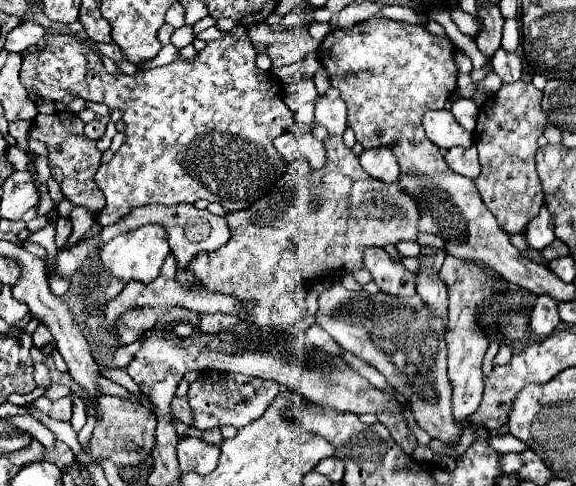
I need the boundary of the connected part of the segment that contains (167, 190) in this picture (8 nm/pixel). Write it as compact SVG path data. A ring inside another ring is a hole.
M235 25L233 31L229 31L221 41L209 41L207 47L197 53L195 61L193 63L187 63L187 61L173 61L169 65L163 65L163 67L155 67L155 69L149 69L149 71L139 71L137 75L109 75L101 63L101 57L91 51L89 43L83 43L79 39L75 39L75 35L47 35L47 45L31 55L27 53L25 59L23 59L23 67L21 67L21 73L19 73L19 79L23 81L25 87L35 87L43 97L50 99L54 102L61 100L68 94L79 95L87 101L99 101L99 91L101 91L101 101L105 105L109 105L111 109L121 109L123 111L123 121L125 121L125 133L127 133L127 139L125 143L119 147L119 151L113 155L113 159L105 165L101 165L95 173L95 183L97 187L103 191L107 203L105 203L105 209L101 213L97 213L97 223L101 225L111 225L115 221L119 221L123 215L127 215L131 209L135 207L141 207L141 205L151 205L151 203L165 203L165 205L173 205L173 203L195 203L197 199L207 199L209 203L219 203L223 205L227 211L241 211L245 207L249 207L253 201L257 201L261 195L265 195L273 185L275 181L283 175L283 167L285 163L279 159L277 155L277 149L273 147L273 139L283 135L285 131L289 131L295 123L295 117L293 117L293 111L287 107L287 103L283 101L283 89L277 81L273 81L267 73L263 73L261 69L257 69L255 65L255 49L253 45L249 43L247 39L247 29L241 27L241 25Z

